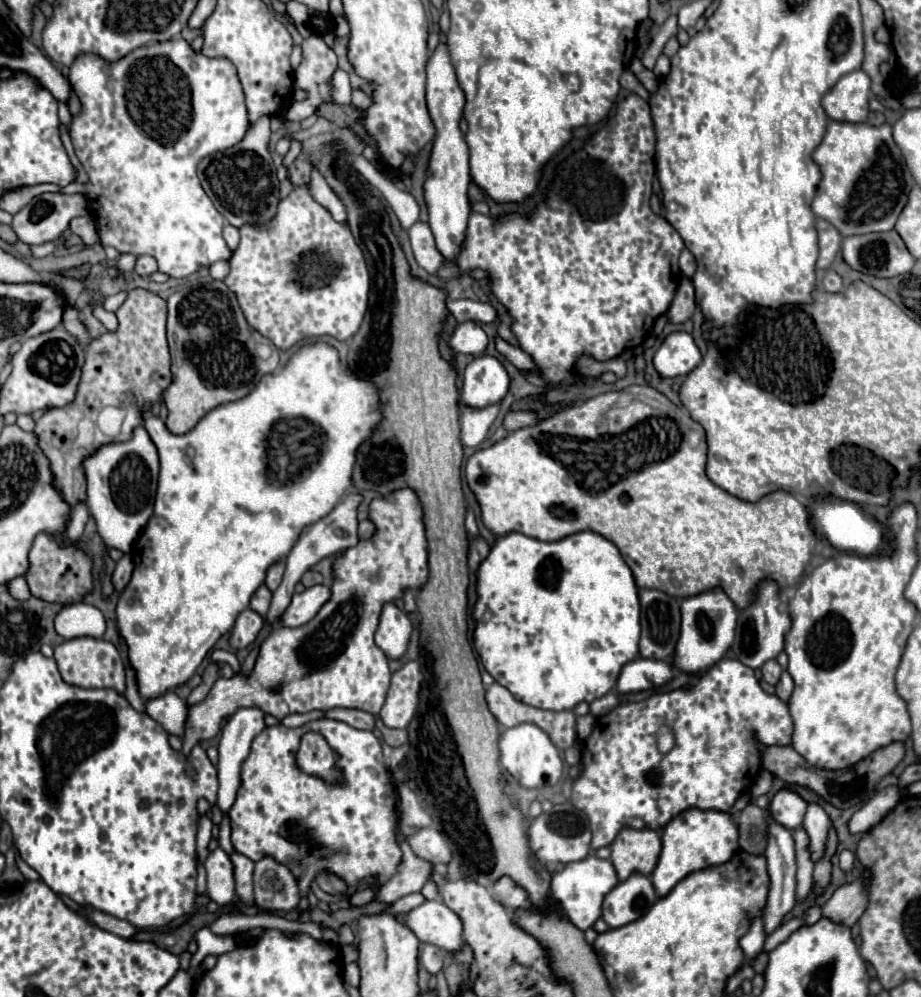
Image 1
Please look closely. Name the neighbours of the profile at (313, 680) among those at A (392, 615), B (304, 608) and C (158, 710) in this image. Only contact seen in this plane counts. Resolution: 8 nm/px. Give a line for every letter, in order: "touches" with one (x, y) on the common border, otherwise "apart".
A: touches (377, 627)
B: touches (315, 613)
C: touches (186, 722)

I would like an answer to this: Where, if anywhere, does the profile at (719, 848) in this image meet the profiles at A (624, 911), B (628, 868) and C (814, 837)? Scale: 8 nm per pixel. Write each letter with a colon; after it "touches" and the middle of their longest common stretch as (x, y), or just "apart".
A: touches (653, 886)
B: touches (659, 853)
C: apart

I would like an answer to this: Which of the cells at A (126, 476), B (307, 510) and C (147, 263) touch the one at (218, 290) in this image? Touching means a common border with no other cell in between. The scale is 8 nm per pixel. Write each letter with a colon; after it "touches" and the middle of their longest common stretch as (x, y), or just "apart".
A: apart
B: touches (219, 405)
C: apart

